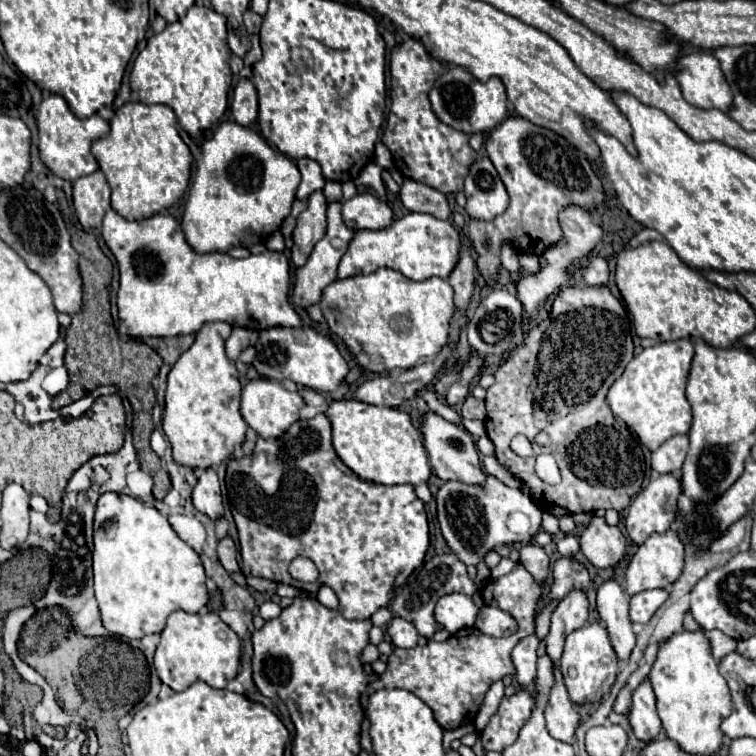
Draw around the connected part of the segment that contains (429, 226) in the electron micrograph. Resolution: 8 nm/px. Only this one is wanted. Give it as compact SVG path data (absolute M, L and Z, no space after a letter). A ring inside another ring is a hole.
M408 213L386 229L356 231L356 237L338 265L338 279L374 273L380 267L396 269L412 281L424 281L430 277L448 279L460 259L460 247L460 231L452 221L440 221L424 213Z

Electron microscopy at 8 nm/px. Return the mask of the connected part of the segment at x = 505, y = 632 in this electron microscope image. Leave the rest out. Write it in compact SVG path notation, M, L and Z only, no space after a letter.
M484 605L476 617L476 629L490 637L508 637L516 631L516 621L510 613Z

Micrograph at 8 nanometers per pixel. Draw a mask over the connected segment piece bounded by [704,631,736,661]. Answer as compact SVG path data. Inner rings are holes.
M704 631L704 633L708 635L708 639L712 643L712 655L714 655L716 661L720 661L728 653L736 651L736 641L732 637L728 637L728 635L720 633L720 631Z

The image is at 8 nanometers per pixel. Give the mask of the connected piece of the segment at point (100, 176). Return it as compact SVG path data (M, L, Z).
M102 171L74 181L74 209L84 229L102 227L102 217L110 207L110 187Z

